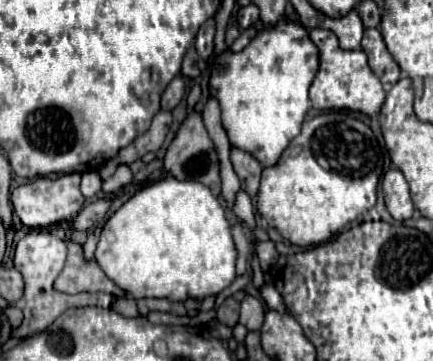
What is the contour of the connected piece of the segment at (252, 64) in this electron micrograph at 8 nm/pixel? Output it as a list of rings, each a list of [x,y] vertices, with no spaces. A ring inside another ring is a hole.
[[[281,20],[275,28],[259,32],[251,44],[239,54],[225,52],[215,60],[213,74],[209,80],[209,92],[221,104],[221,122],[235,148],[253,154],[261,166],[273,166],[289,142],[301,132],[301,124],[309,112],[309,86],[319,68],[319,54],[315,44],[309,40],[309,32],[297,22]]]

